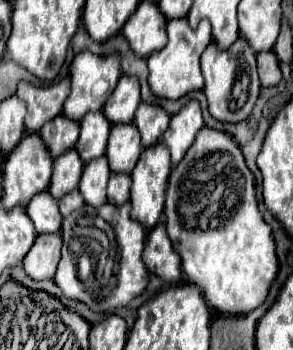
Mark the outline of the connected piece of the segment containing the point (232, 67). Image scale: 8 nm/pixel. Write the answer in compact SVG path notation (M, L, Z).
M237 38L237 42L229 50L219 50L215 44L209 44L201 56L201 68L205 78L205 96L209 102L209 112L219 122L241 122L249 118L261 90L261 82L257 78L257 54L249 50L245 38Z

